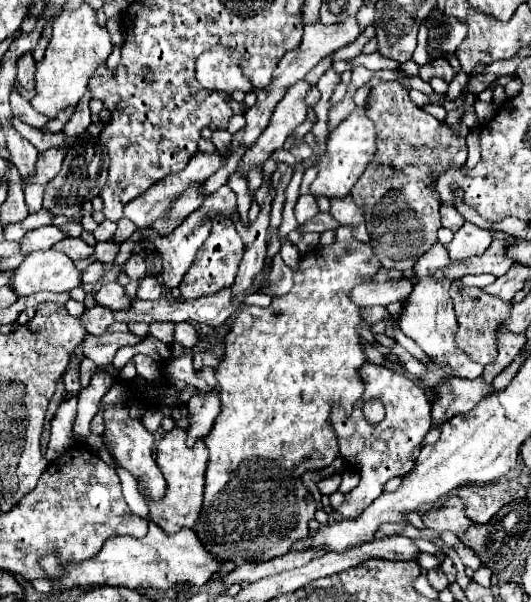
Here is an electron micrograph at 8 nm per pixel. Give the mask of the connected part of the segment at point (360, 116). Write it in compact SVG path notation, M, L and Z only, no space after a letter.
M356 107L328 137L328 149L318 163L318 177L310 187L312 195L326 195L326 197L346 197L352 185L360 179L368 163L374 159L376 151L376 127L374 121L368 117L364 107Z

